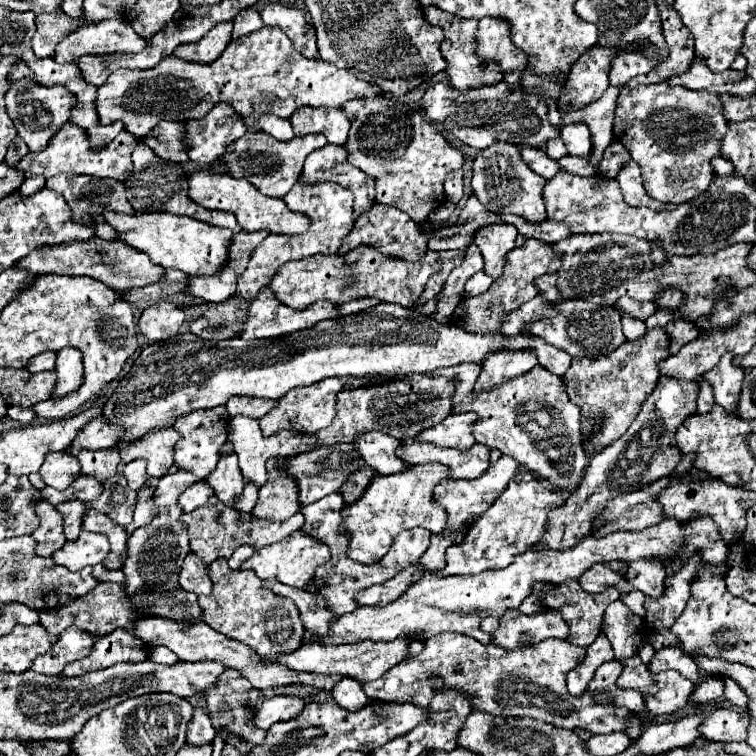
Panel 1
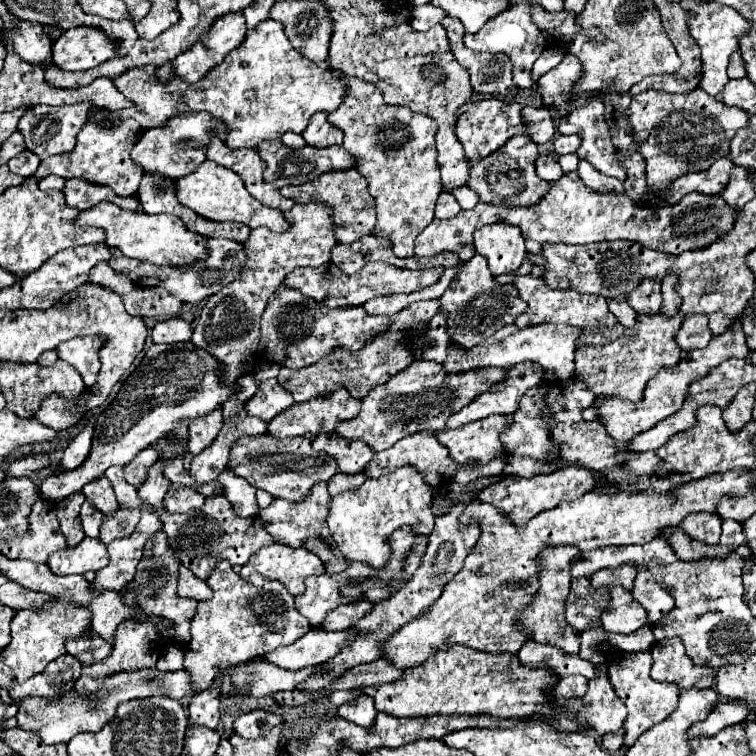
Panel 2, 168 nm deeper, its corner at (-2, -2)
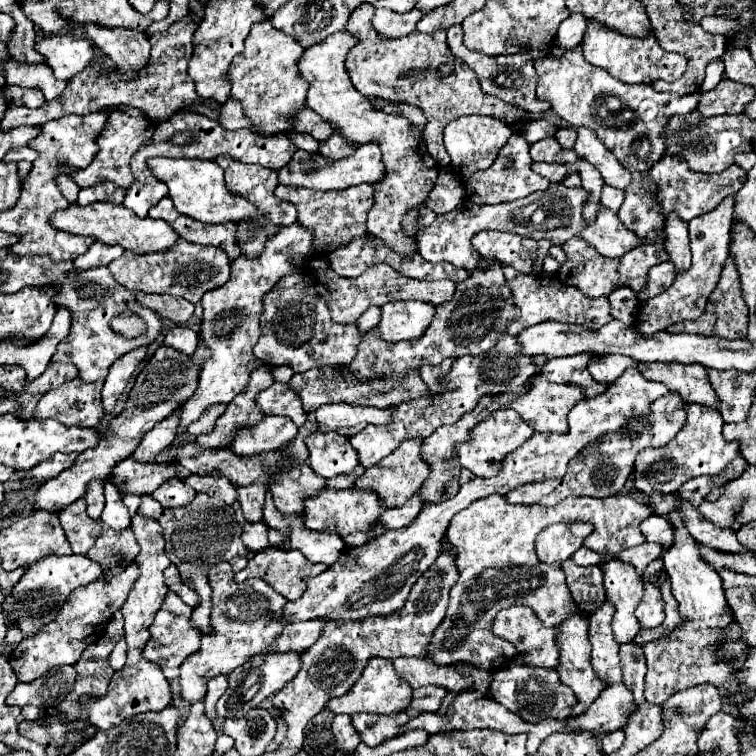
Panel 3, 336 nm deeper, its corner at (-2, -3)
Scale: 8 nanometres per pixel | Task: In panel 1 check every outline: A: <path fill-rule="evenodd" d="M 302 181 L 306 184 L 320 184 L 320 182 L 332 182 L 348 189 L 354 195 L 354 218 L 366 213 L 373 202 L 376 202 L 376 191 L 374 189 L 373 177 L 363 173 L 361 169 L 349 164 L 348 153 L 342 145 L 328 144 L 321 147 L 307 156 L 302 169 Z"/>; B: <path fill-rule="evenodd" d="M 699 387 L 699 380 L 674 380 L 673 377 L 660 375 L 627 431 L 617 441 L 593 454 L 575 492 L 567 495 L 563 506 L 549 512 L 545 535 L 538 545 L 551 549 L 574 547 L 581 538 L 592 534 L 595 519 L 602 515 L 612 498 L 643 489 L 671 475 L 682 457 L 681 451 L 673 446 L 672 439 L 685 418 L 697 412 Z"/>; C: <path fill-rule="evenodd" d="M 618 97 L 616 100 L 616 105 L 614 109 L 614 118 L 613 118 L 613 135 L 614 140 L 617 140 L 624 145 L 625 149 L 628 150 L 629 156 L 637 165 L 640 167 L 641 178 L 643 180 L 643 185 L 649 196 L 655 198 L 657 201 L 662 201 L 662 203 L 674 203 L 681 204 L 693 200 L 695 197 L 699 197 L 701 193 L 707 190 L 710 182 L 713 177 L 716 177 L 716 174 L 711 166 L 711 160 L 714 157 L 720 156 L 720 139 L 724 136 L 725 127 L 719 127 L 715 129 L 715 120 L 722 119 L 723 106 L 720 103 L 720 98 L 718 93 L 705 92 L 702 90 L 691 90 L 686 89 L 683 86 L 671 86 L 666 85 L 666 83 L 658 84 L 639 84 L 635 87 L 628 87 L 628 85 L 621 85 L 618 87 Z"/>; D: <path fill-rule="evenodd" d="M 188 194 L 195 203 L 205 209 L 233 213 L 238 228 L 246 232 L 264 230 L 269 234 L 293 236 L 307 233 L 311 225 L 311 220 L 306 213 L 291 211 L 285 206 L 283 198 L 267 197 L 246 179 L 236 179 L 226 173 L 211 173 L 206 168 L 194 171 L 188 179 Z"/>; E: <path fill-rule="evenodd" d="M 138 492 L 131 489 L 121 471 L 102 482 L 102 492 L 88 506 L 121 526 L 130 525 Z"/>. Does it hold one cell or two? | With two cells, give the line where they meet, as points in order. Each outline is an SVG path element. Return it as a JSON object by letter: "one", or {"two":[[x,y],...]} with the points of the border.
{"A":"one","B":"one","C":"one","D":"one","E":"one"}

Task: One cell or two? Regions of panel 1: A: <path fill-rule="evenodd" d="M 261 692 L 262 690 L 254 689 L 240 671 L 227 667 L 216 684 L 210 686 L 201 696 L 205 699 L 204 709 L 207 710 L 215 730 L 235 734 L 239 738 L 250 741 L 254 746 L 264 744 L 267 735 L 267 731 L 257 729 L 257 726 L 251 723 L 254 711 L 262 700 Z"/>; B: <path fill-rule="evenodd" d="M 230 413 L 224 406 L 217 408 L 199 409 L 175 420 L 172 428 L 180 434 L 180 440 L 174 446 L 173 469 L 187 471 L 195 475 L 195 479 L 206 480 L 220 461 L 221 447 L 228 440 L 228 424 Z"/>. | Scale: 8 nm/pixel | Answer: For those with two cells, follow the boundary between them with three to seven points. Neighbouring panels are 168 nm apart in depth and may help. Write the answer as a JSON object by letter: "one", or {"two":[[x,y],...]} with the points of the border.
{"A":"one","B":"one"}

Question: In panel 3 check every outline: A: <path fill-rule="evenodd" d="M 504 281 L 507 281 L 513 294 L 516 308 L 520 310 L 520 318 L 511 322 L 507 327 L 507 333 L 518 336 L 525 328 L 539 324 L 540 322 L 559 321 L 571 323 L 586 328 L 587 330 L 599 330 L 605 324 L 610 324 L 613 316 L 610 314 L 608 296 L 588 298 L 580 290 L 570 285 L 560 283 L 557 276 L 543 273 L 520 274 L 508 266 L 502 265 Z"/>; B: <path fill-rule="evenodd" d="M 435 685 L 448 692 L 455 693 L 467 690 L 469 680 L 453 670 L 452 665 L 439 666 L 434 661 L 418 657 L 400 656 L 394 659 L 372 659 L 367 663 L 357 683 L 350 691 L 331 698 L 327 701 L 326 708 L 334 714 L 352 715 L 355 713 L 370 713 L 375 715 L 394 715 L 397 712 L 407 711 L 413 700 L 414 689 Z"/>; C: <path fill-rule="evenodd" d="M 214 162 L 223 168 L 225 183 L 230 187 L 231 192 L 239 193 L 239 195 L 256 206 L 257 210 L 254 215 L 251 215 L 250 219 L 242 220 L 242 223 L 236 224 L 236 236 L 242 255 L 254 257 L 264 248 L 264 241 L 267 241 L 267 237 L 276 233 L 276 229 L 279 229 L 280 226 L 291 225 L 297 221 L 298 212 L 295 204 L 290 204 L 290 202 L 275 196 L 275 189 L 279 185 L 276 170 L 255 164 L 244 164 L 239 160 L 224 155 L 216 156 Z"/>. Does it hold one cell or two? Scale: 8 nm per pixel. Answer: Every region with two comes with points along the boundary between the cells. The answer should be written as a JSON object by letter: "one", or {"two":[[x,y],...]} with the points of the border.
{"A":"one","B":{"two":[[392,659],[391,668],[413,689]]},"C":"one"}

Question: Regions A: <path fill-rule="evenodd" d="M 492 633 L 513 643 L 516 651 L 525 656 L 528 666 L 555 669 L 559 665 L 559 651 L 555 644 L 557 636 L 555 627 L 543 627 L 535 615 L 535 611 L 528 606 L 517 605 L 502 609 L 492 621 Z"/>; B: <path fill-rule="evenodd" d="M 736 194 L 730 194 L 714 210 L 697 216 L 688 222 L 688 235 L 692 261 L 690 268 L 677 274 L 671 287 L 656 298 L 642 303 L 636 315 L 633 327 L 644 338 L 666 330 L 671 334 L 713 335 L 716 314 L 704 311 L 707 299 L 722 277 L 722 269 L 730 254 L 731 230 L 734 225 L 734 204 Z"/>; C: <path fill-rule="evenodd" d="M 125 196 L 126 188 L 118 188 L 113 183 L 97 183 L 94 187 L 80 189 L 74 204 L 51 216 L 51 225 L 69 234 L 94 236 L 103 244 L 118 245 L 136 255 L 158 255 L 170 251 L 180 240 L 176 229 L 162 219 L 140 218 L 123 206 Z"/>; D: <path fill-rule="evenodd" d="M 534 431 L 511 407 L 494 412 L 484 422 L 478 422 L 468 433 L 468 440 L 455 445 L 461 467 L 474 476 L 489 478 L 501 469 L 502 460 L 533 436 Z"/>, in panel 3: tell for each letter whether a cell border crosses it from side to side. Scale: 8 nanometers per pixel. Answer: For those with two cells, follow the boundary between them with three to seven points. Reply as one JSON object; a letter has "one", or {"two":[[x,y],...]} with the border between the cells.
{"A":"one","B":{"two":[[704,313],[701,313],[694,319],[672,323],[665,329]]},"C":{"two":[[121,203],[94,201],[82,206],[74,204]]},"D":"one"}

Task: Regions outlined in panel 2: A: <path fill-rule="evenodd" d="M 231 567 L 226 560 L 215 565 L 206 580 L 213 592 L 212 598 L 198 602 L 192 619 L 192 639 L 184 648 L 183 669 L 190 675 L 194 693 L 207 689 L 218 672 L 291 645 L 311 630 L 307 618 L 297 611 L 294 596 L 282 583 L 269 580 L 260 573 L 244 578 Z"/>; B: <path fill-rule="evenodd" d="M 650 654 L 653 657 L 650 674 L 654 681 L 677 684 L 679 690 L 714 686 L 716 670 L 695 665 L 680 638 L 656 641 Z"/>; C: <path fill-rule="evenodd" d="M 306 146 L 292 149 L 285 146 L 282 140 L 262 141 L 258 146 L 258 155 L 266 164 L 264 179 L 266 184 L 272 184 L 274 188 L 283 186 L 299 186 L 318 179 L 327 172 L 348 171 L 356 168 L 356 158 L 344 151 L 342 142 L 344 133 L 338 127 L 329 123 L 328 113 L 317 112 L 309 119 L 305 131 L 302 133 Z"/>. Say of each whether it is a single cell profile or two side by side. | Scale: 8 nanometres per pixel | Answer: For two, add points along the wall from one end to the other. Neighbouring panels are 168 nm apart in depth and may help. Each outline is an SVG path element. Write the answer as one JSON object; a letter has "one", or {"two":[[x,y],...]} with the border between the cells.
{"A":"one","B":"one","C":{"two":[[308,145],[318,147],[326,147],[333,144],[341,145]]}}

